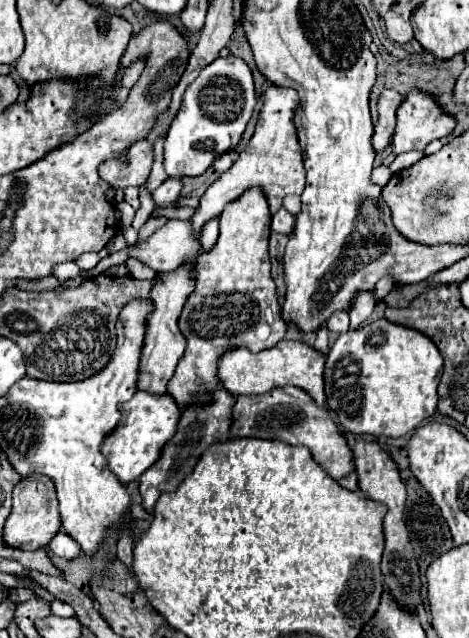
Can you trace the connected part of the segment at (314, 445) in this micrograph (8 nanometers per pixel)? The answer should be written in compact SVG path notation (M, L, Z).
M280 387L268 391L266 395L240 395L232 411L232 429L230 437L258 437L258 439L276 439L290 445L304 445L310 449L314 459L328 471L332 479L348 477L354 465L354 453L346 439L342 437L338 425L332 421L328 409L314 403L314 399L300 387Z

